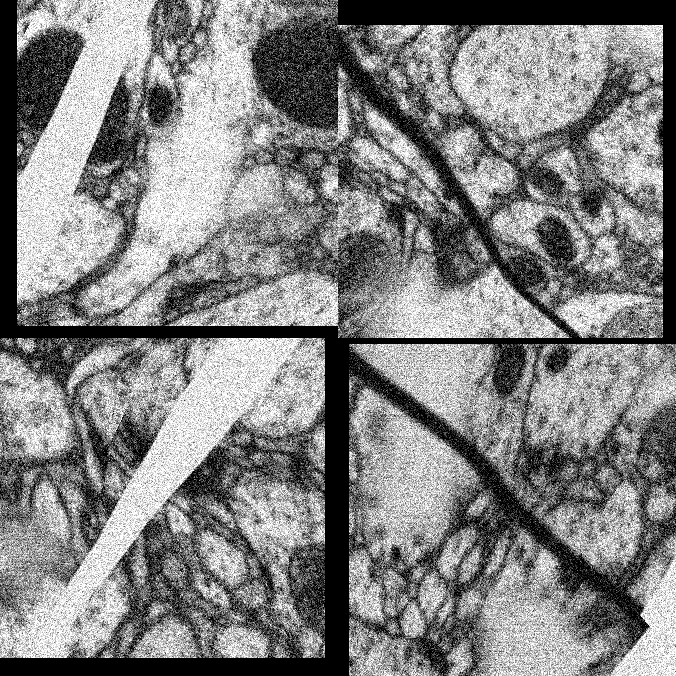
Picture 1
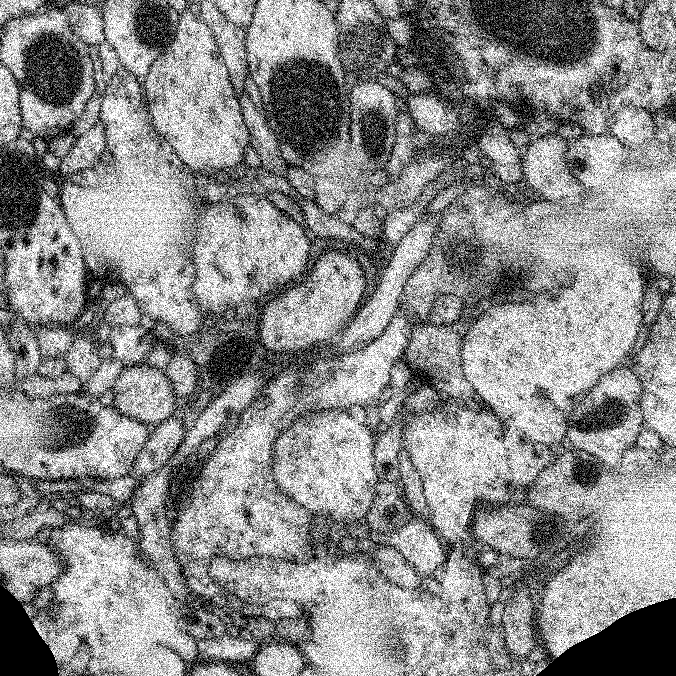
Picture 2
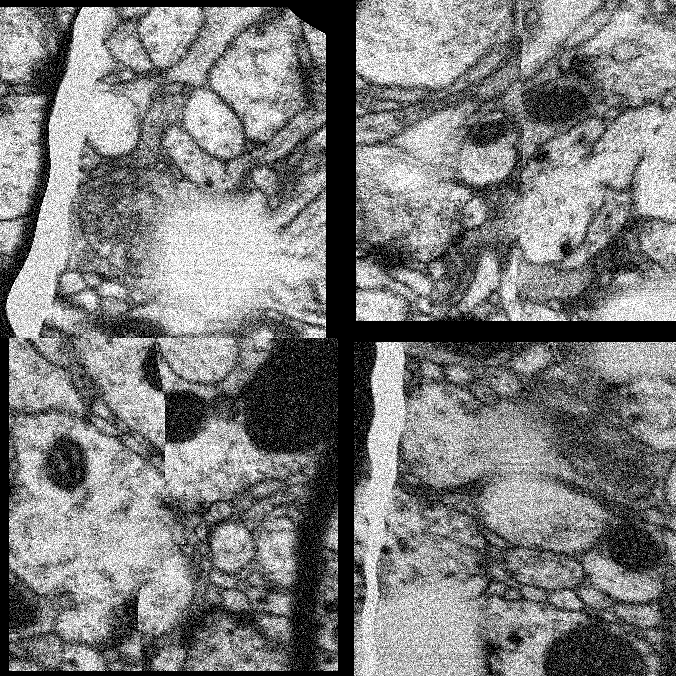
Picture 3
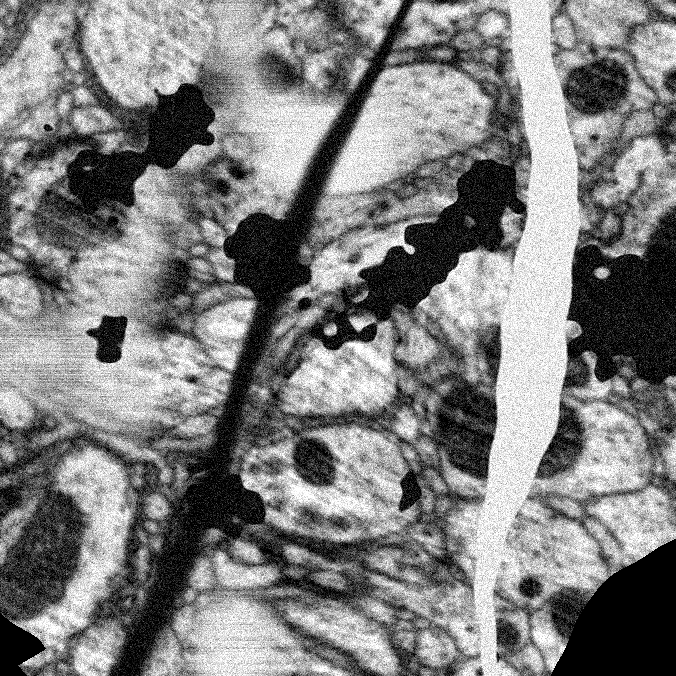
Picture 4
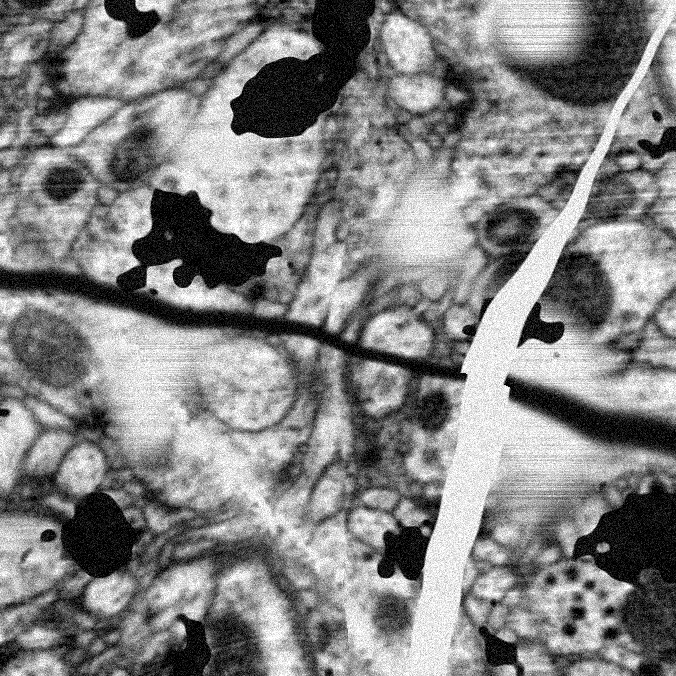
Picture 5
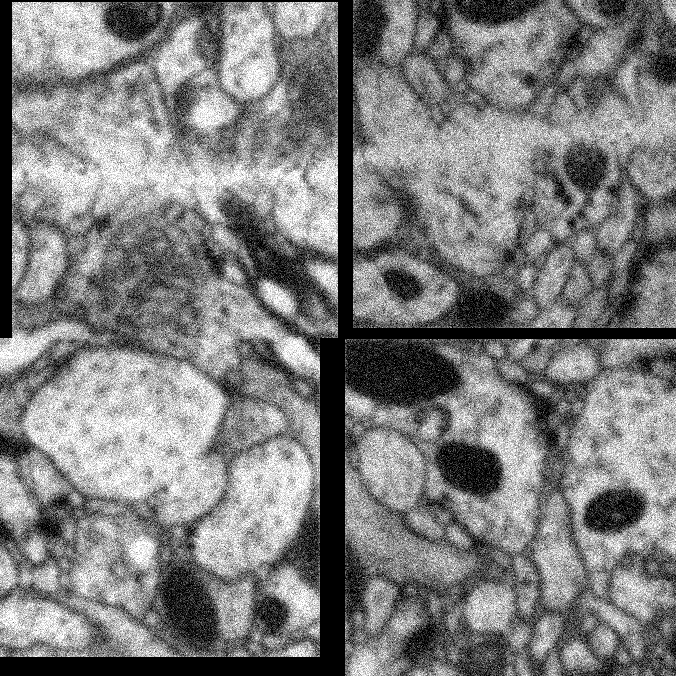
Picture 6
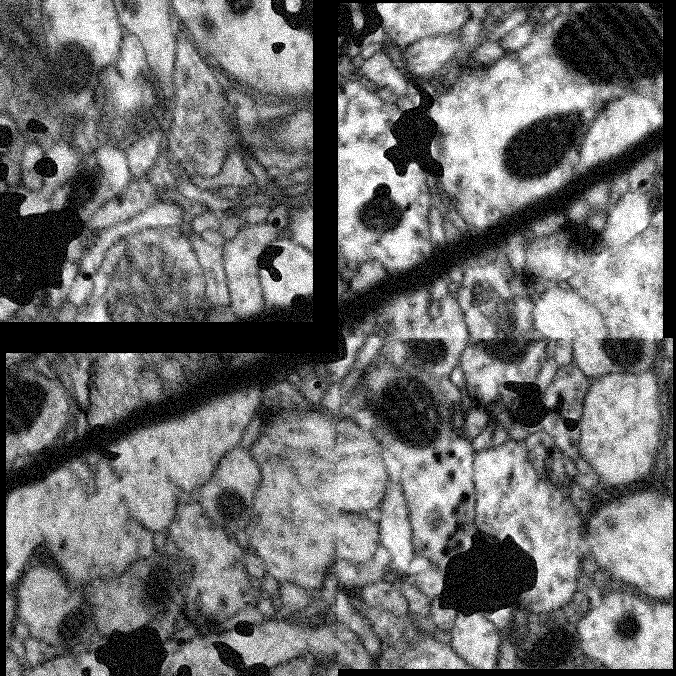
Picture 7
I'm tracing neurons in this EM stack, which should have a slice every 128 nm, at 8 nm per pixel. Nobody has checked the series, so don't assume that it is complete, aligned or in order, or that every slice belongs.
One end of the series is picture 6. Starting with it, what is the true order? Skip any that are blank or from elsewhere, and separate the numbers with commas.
6, 3, 7, 2, 5, 4, 1

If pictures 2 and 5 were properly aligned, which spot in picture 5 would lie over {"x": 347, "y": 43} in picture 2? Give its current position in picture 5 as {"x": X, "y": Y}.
{"x": 606, "y": 216}

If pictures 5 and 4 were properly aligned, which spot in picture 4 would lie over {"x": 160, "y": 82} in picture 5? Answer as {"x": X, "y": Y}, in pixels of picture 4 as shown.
{"x": 371, "y": 46}

